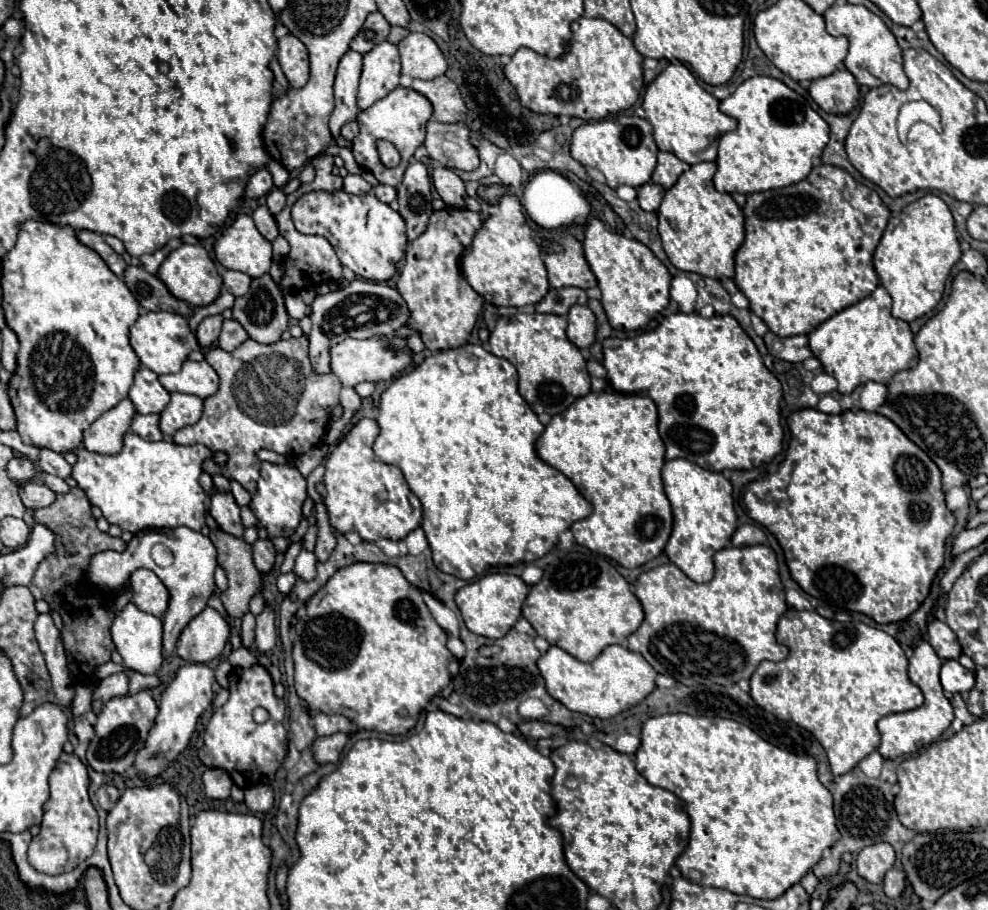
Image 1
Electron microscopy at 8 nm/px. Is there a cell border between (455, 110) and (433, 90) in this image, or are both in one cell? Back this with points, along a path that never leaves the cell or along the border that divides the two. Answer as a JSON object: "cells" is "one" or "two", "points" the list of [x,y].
{"cells":"one","points":[[433,97]]}

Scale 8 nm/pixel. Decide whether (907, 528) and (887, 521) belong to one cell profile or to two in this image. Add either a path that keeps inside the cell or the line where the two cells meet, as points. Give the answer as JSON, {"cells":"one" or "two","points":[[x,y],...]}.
{"cells":"one","points":[[907,525],[892,514]]}

